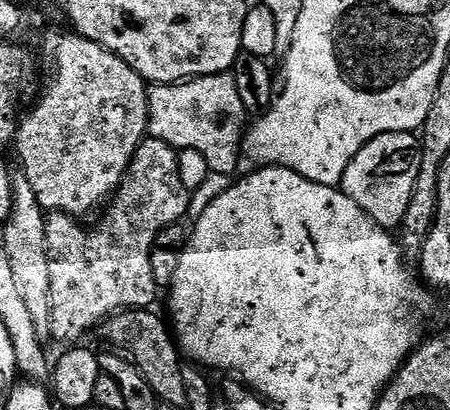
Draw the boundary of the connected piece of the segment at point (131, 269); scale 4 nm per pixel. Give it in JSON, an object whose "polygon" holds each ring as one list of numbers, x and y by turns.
{"polygon":[[146,138,121,179,115,195,104,209,105,217,97,228,84,228,80,219,68,216,65,212,50,212,45,217,47,226,47,258,51,266,51,322,49,336,62,340,62,345,73,346,84,332,89,332,109,319,115,312,134,308,148,309,149,304,159,295,155,278,151,275,151,246,159,230,184,221,189,212,191,194,183,186,179,174,178,149,167,142]]}

